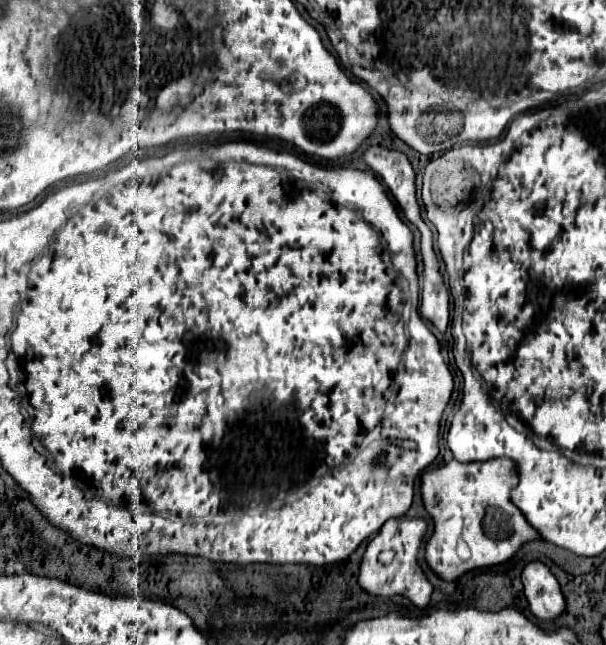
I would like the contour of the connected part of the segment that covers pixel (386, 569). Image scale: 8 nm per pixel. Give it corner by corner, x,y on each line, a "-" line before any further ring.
402,515
402,517
394,517
394,519
386,521
384,527
380,529
378,537
374,537
368,543
366,553
362,557
360,577
358,577
358,583
362,585
362,589
366,589
368,593
378,595
378,597
404,595
414,605
426,607
430,601
430,595
432,595
432,585
426,579
422,567
418,565
418,551
420,551
426,531
428,531
428,523
422,517

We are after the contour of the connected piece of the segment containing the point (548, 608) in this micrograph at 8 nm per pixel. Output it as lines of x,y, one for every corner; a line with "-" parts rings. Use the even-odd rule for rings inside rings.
530,561
524,565
522,583
530,611
540,621
550,621
564,611
564,595
560,585
542,561

